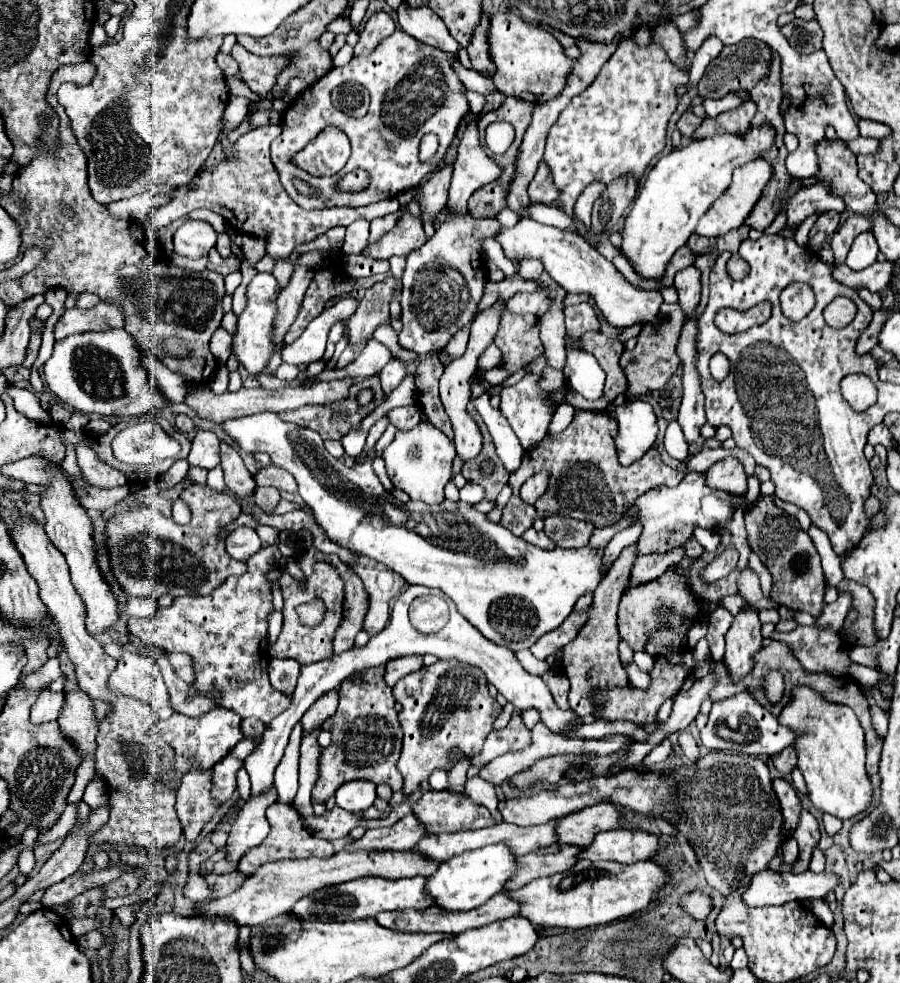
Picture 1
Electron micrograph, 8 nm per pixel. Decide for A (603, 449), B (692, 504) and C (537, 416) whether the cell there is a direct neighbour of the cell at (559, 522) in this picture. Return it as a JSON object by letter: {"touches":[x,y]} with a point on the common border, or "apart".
{"A":{"touches":[572,517]},"B":"apart","C":"apart"}

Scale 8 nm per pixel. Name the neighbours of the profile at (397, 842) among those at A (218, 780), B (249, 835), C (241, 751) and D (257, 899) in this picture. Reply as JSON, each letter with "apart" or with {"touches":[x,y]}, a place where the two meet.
{"A":"apart","B":"apart","C":"apart","D":{"touches":[376,850]}}

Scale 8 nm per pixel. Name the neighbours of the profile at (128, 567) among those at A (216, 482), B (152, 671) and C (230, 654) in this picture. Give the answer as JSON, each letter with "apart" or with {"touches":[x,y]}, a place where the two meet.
{"A":{"touches":[213,489]},"B":"apart","C":{"touches":[216,587]}}

